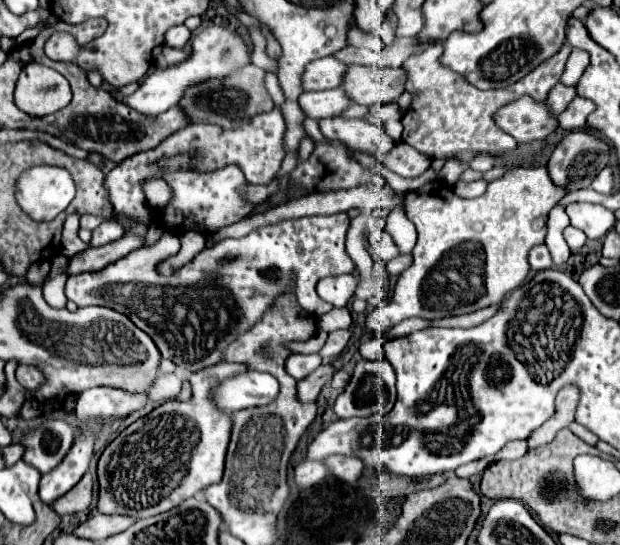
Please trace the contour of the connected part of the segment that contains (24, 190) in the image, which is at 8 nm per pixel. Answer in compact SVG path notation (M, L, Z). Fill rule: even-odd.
M36 166L18 180L16 198L20 208L36 222L54 220L76 196L76 184L68 170L58 166Z

